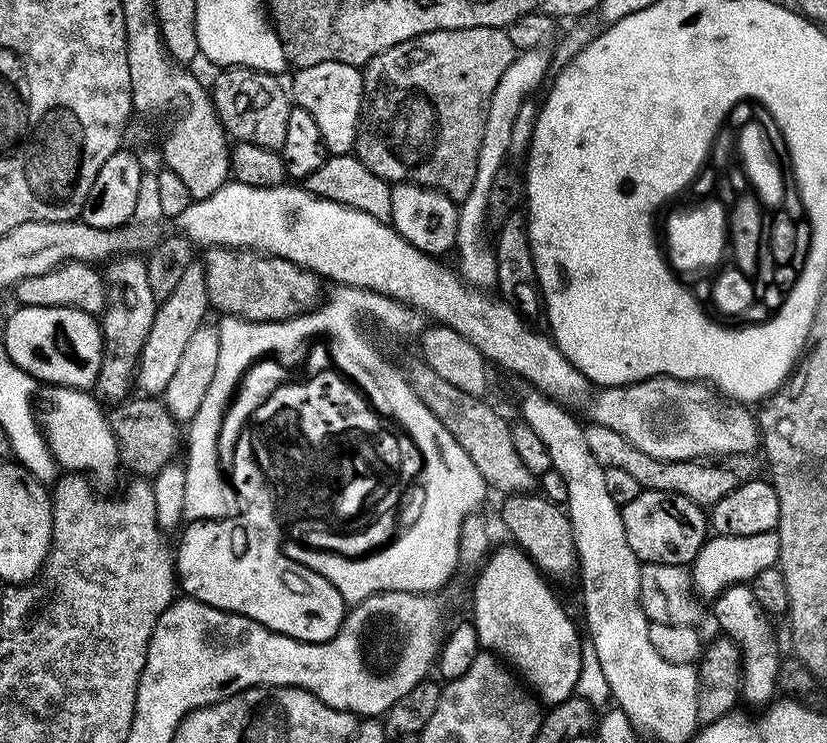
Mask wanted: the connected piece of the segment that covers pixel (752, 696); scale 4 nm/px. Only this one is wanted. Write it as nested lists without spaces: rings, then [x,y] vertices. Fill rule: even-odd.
[[[747,583],[731,584],[724,589],[722,601],[716,608],[716,620],[720,623],[720,628],[727,636],[733,640],[740,648],[742,659],[742,696],[752,704],[764,706],[777,695],[778,685],[776,675],[780,669],[782,653],[778,645],[772,641],[770,632],[769,613],[763,612],[754,598],[751,587]]]

